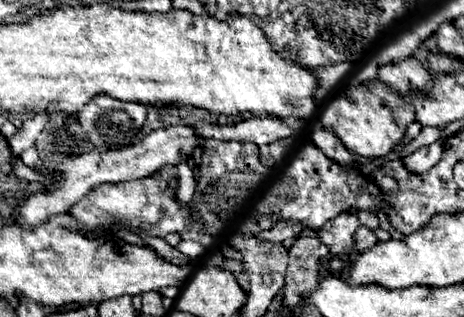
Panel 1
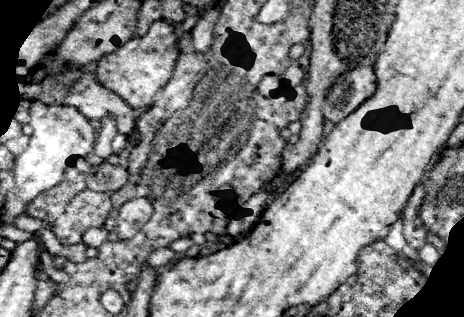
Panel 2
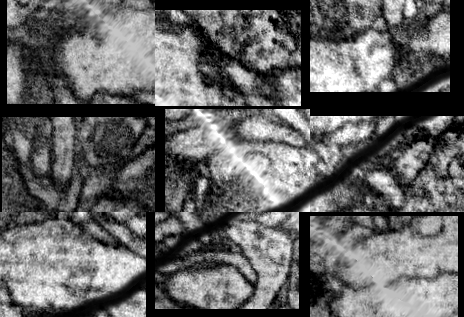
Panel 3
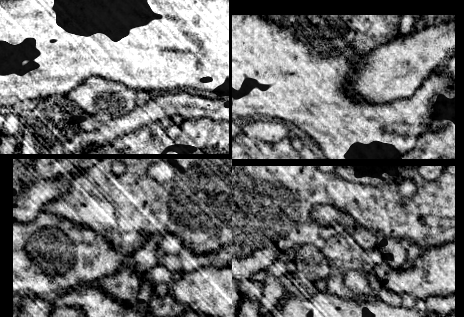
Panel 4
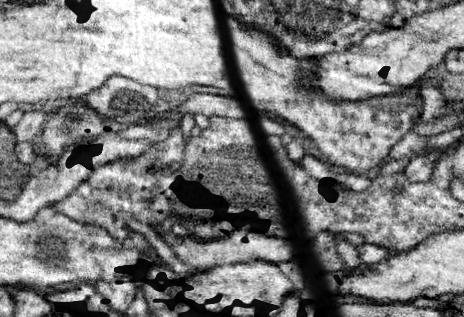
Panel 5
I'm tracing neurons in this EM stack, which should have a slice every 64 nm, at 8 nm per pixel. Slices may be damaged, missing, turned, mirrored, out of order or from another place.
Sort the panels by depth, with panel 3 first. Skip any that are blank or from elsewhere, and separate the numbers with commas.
3, 1, 5, 4, 2

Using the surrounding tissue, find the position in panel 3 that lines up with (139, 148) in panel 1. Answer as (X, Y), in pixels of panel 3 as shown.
(138, 157)

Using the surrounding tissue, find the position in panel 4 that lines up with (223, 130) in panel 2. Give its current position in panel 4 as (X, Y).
(226, 182)

